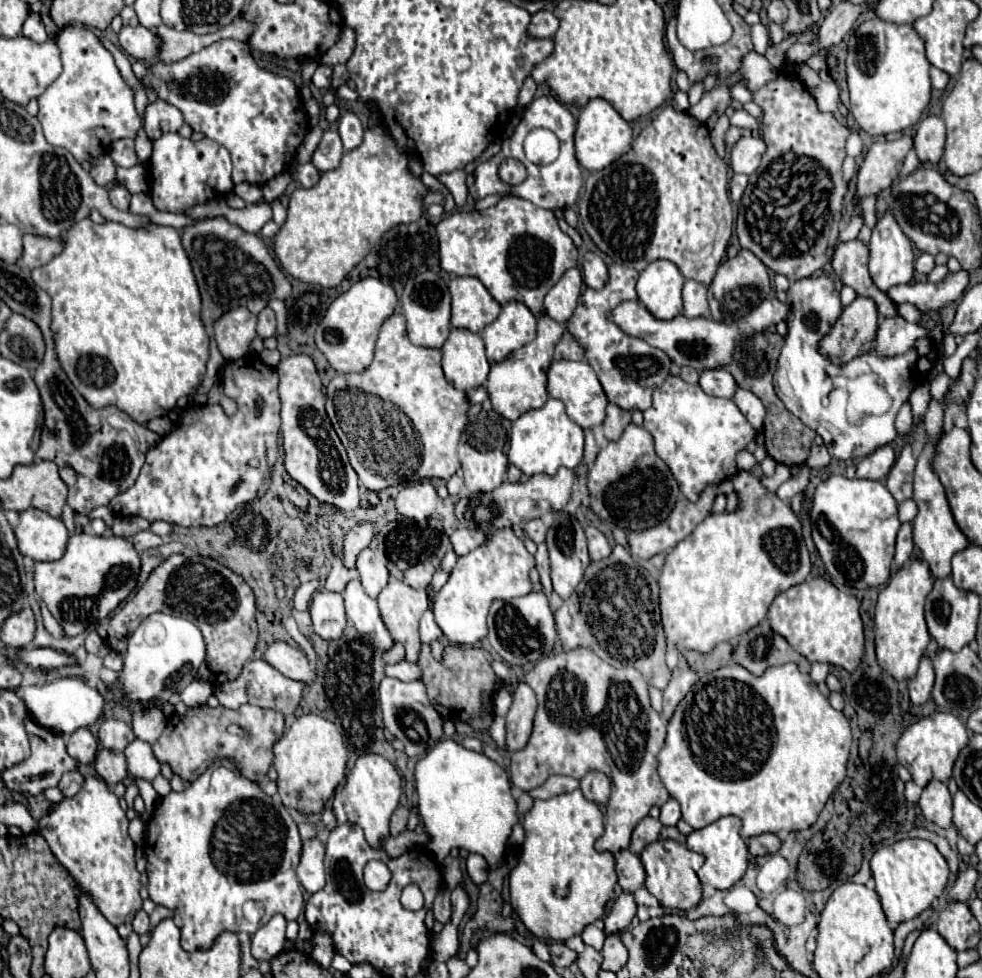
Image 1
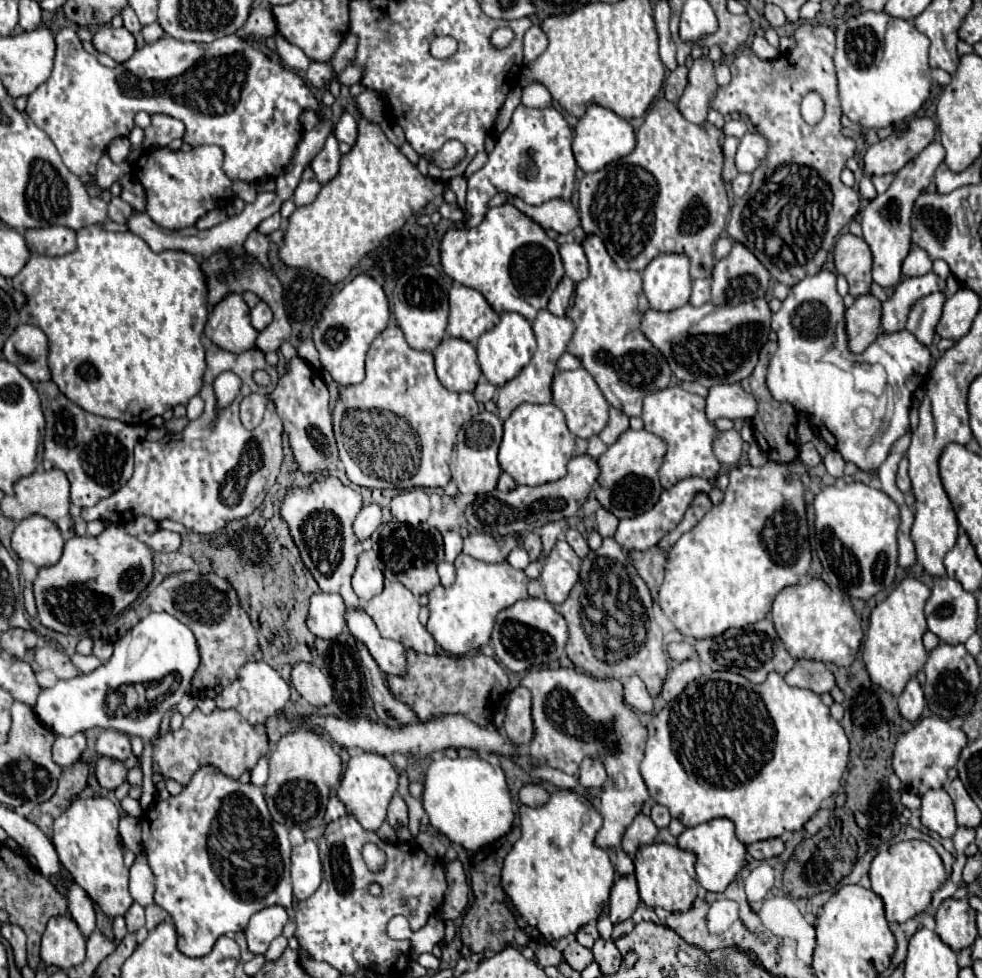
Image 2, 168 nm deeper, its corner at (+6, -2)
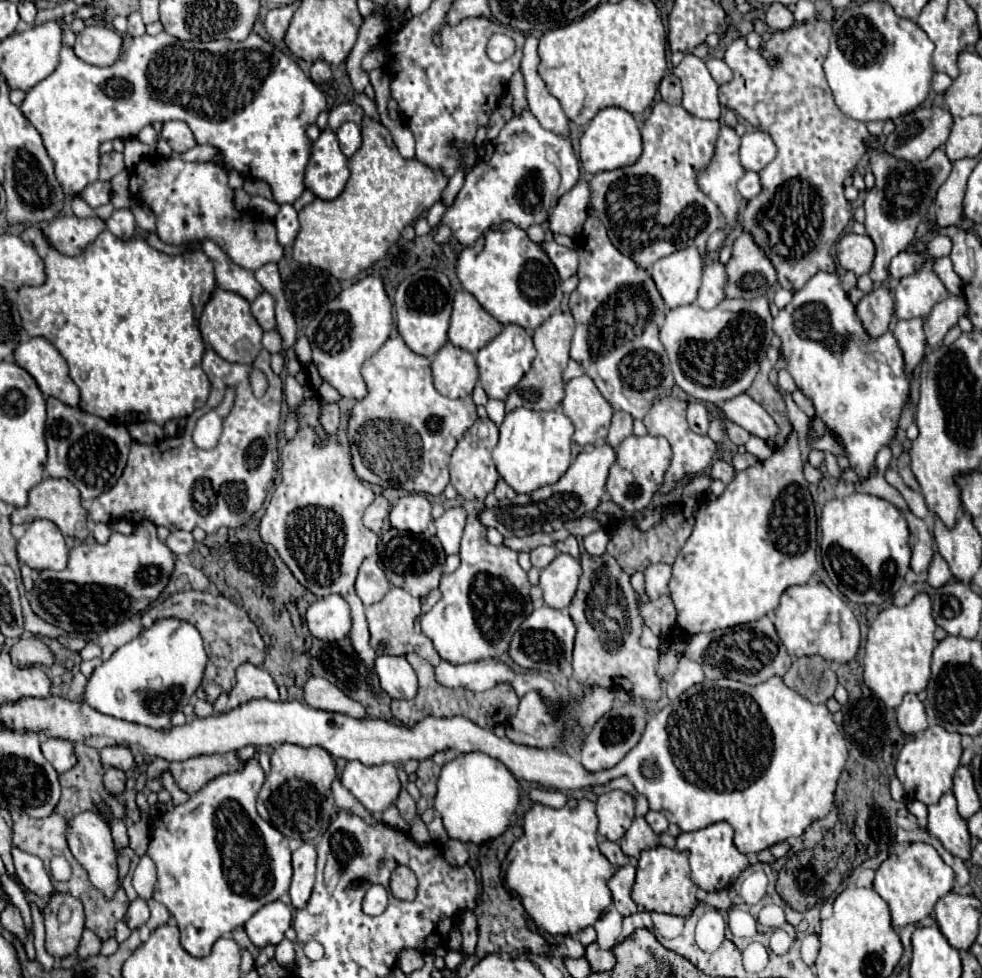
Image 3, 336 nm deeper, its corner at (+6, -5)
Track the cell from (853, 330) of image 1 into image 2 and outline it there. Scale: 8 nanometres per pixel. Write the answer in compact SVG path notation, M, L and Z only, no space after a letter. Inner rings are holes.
M861 295L845 313L849 349L863 353L881 331L881 301L873 295Z

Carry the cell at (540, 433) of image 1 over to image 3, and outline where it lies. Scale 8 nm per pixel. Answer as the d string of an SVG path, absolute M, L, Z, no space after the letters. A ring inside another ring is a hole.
M527 410L509 412L499 428L499 444L493 450L493 462L501 478L517 492L531 494L533 490L555 484L571 464L571 434L573 424L561 410Z

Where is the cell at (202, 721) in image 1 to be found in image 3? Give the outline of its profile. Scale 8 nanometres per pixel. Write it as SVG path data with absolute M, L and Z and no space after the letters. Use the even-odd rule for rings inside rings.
M225 752L225 754L209 754L209 756L193 756L183 762L167 762L163 758L155 758L147 768L147 778L159 778L159 774L169 768L173 772L173 778L177 786L193 794L203 784L213 780L215 776L239 772L245 766L239 752Z

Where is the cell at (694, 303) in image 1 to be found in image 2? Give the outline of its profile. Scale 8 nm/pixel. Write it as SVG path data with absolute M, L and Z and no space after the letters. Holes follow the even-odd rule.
M695 279L693 281L693 293L691 293L691 305L699 307L703 303L711 301L711 279Z

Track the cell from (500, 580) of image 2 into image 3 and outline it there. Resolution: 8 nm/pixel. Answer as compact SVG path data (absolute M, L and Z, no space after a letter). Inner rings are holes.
M467 518L459 556L461 566L441 578L441 600L423 614L421 630L431 638L439 656L451 664L501 656L509 646L509 636L533 610L527 572L519 566L517 552L487 542L485 526L477 518Z

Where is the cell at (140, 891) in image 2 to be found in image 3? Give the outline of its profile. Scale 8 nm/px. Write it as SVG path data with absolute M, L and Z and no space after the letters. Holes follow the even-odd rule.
M143 856L141 862L135 868L135 874L133 874L133 888L137 890L137 894L143 900L149 900L153 896L155 882L157 882L155 864L153 864L153 860L149 856Z

